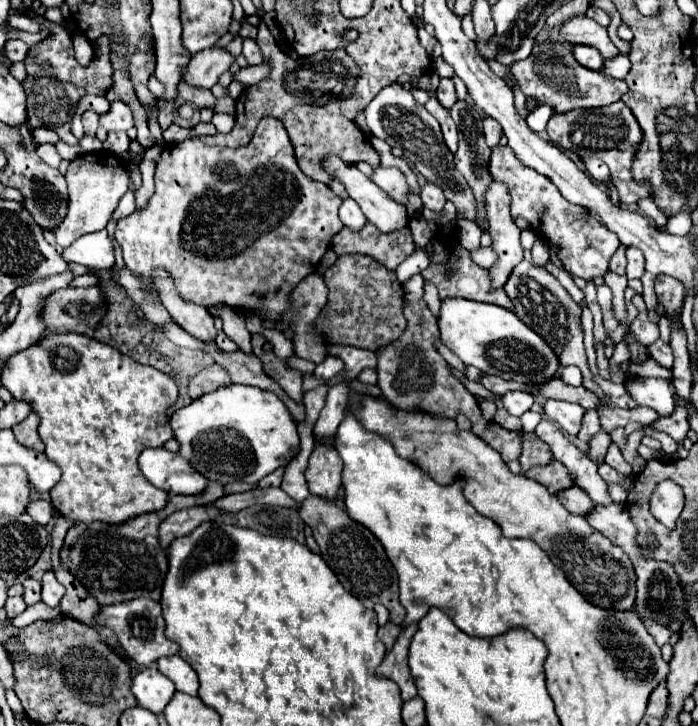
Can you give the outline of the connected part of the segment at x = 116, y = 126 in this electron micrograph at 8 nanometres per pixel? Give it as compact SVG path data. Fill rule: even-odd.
M112 101L110 109L100 115L100 125L106 131L128 131L134 125L130 107L122 101Z

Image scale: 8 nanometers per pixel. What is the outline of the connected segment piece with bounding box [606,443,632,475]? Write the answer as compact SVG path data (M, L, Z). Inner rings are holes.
M616 443L610 445L608 455L606 455L606 463L608 463L610 467L614 467L614 469L616 469L618 473L622 473L622 475L630 475L630 473L632 473L632 465L622 457L622 451L616 447Z

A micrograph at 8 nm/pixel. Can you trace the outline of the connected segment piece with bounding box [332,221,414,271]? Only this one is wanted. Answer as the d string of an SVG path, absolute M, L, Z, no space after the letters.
M368 221L360 231L344 227L332 239L332 249L338 257L346 253L370 255L376 261L380 261L386 269L394 271L414 251L414 241L410 229L406 227L394 233L380 233L380 229L376 229Z

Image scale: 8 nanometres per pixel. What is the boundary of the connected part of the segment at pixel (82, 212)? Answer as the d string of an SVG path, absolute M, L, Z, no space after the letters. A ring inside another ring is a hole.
M88 153L70 161L70 167L66 171L66 183L68 183L68 193L70 193L68 215L66 215L66 221L62 221L60 227L56 229L56 241L64 249L70 247L78 237L106 227L112 213L116 211L120 197L128 191L130 175L128 175L126 165L114 155Z

